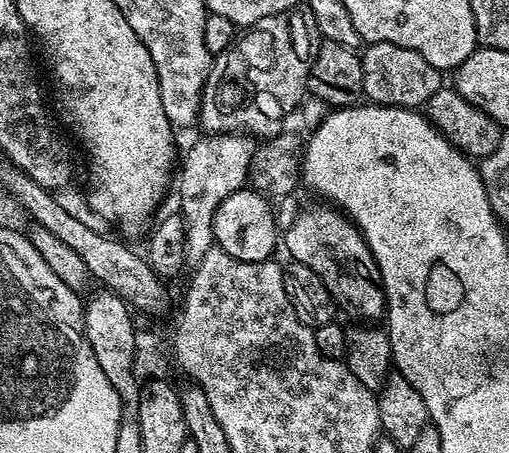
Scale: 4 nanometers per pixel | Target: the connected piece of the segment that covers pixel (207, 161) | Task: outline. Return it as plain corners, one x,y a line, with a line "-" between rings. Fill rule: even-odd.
206,134
205,139
201,139
189,152
185,155
185,160
179,163
179,178
175,183
175,191
181,194
181,208
179,214
183,221
183,229
185,230
185,262
190,268
197,267
199,261
203,261
203,257
207,255
212,247
213,242
213,218
215,217
215,209
219,209
219,205
223,205
223,201
227,201
227,197
231,197
231,193
242,190
246,186
249,178
249,166
251,165
251,157
255,148
255,143
248,135
211,135

